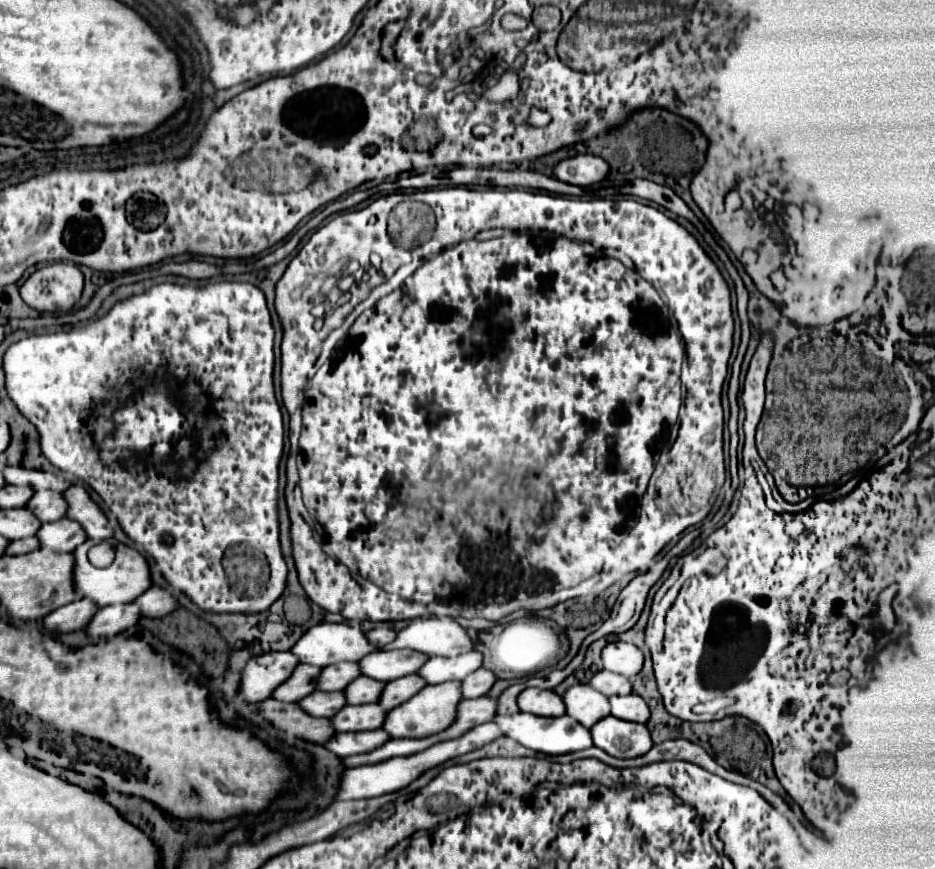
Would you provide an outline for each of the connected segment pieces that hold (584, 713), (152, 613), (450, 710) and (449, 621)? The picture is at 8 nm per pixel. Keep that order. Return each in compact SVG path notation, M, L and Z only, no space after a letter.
M574 685L564 695L566 711L570 717L580 721L584 727L596 725L602 717L610 715L608 697L592 689L590 685Z
M152 585L136 599L136 605L140 607L144 617L164 617L176 609L178 599L168 589Z
M460 681L428 685L426 689L416 693L410 701L392 709L388 713L382 729L386 729L394 739L400 739L400 737L416 739L416 737L428 737L428 735L440 733L442 729L448 729L456 721L456 707L460 701L462 701L462 683Z
M426 617L414 619L398 633L396 641L388 643L384 649L414 649L430 657L456 657L472 651L474 641L452 617Z

